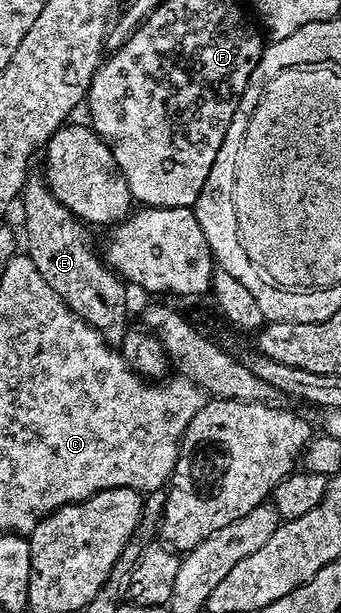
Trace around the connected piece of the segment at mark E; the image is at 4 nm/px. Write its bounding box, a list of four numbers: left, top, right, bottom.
[20,179,128,346]

